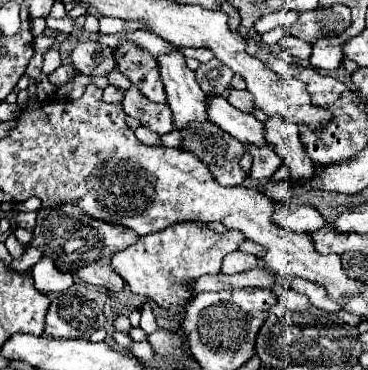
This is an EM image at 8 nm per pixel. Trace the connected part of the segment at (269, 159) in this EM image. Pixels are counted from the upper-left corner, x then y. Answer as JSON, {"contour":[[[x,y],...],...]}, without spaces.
{"contour":[[[264,144],[264,148],[246,148],[246,152],[252,156],[252,170],[250,170],[252,178],[258,180],[270,178],[280,164],[280,156],[276,154],[274,144]]]}

